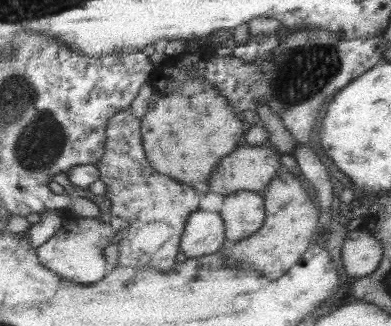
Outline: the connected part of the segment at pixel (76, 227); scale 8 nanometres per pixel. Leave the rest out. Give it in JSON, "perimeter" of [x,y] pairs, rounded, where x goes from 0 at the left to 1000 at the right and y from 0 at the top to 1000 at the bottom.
{"perimeter":[[[184,656],[169,669],[164,702],[92,767],[100,804],[192,871],[258,865],[281,831],[263,767],[284,748],[289,727],[307,715],[309,706],[294,709],[279,681],[263,681],[256,666],[210,666]]]}

